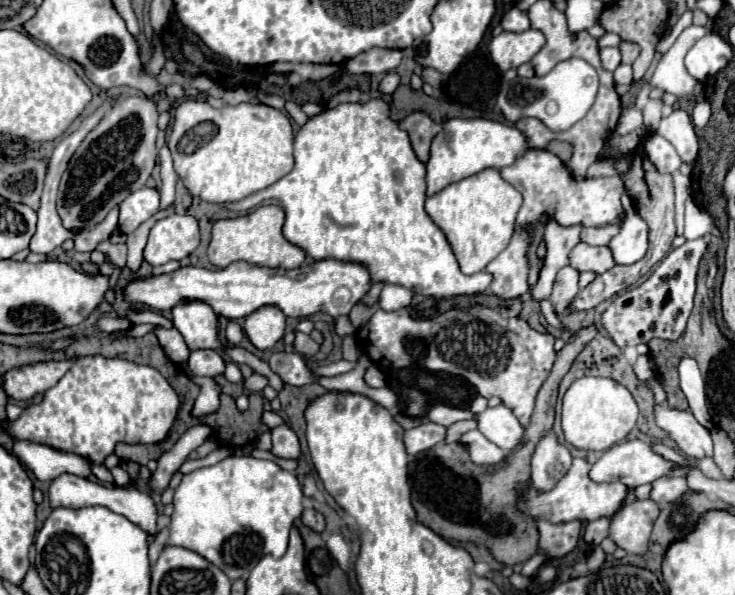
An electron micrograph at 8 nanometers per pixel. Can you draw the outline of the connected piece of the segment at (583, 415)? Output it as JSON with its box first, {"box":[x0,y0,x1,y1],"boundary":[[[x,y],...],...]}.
{"box":[562,376,638,452],"boundary":[[[584,376],[572,382],[562,398],[562,430],[568,444],[586,452],[604,452],[622,442],[634,428],[638,406],[632,394],[612,378]]]}

